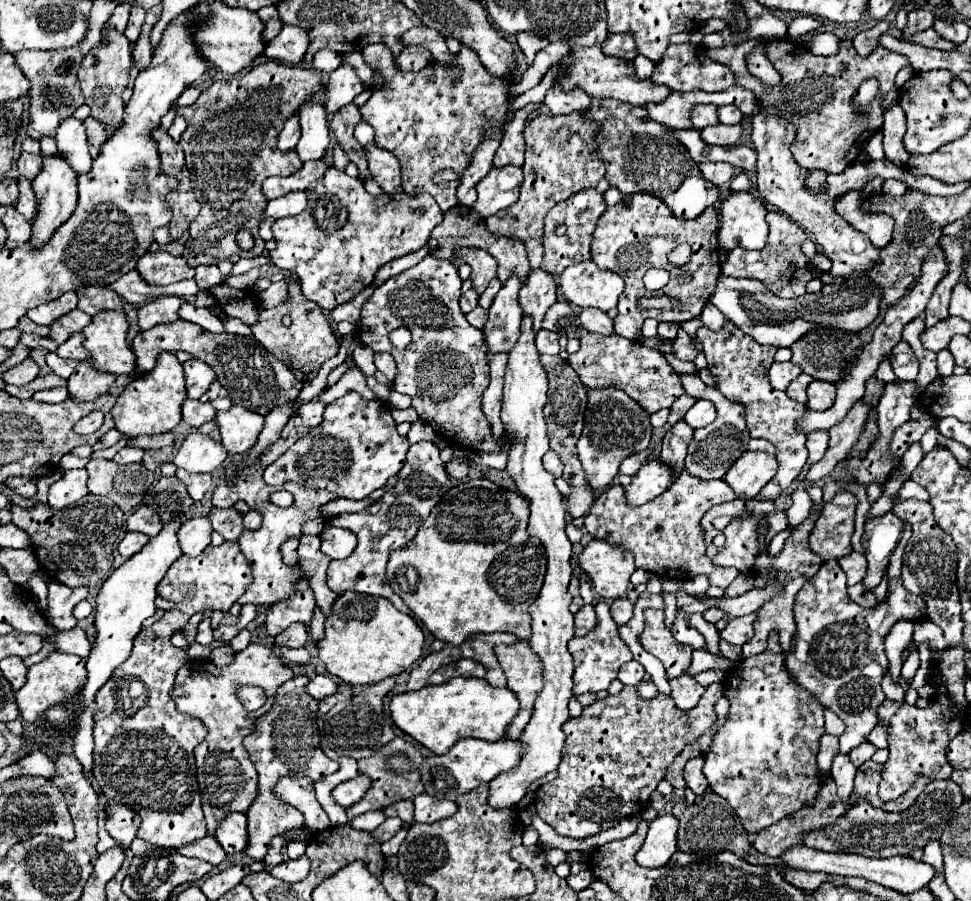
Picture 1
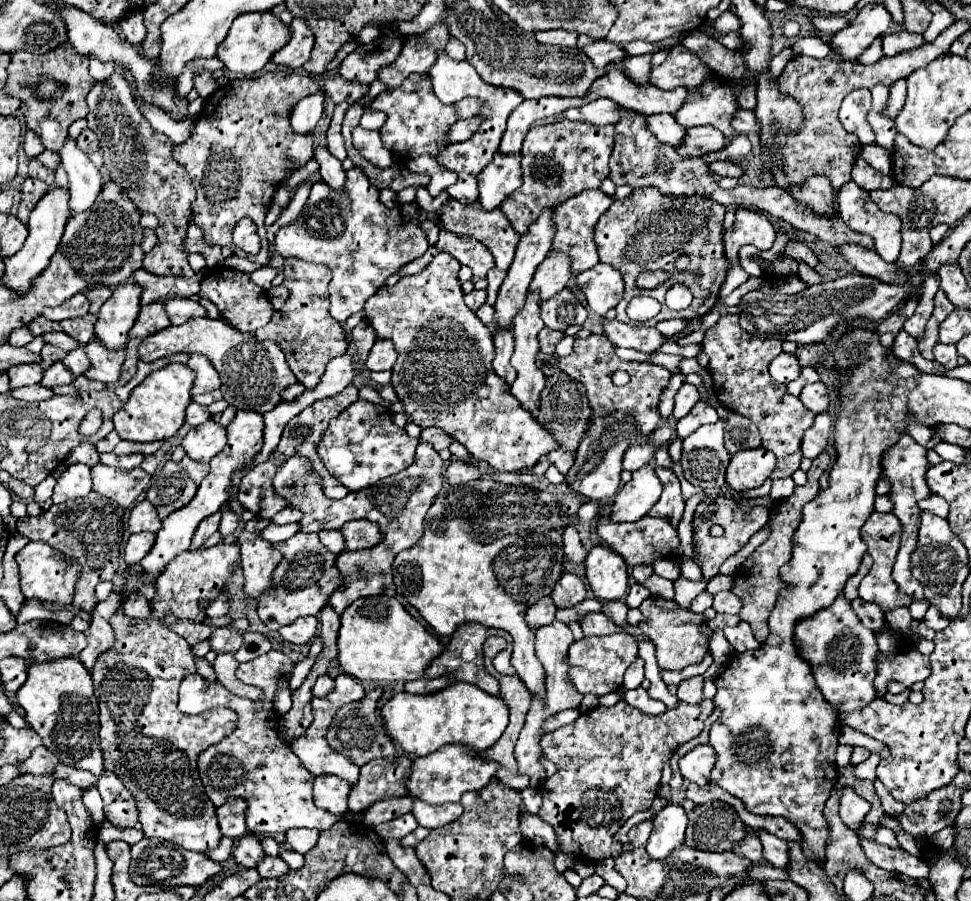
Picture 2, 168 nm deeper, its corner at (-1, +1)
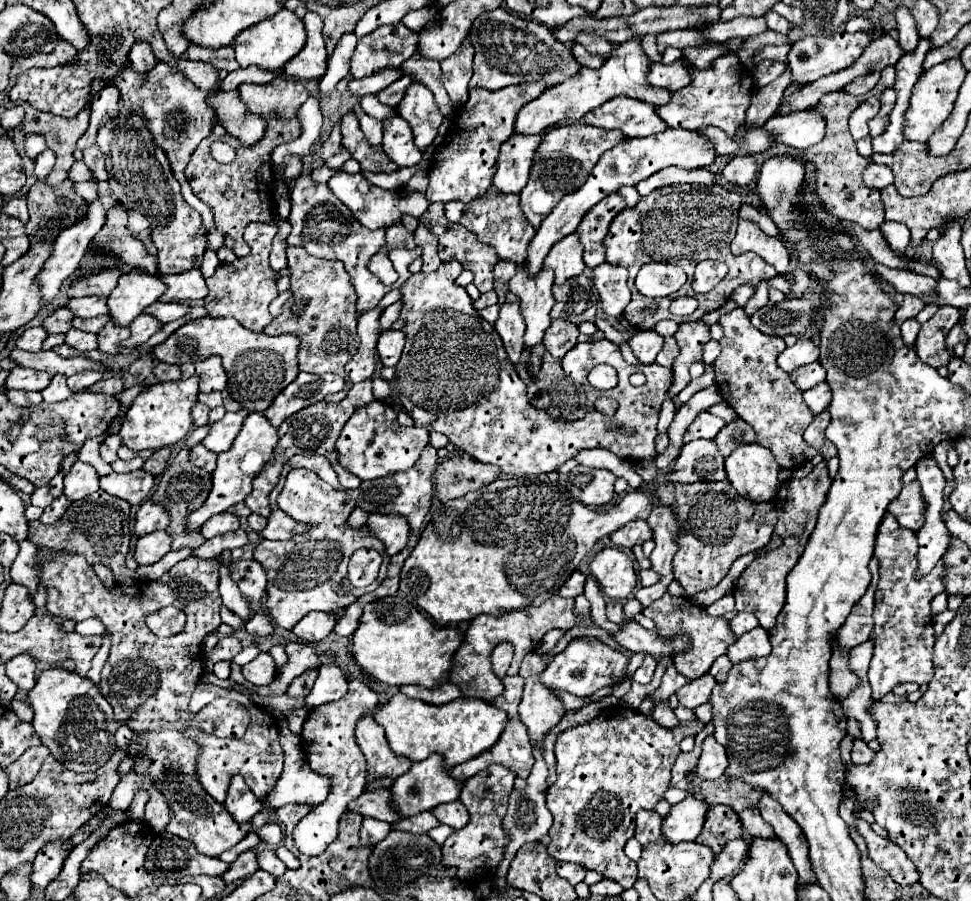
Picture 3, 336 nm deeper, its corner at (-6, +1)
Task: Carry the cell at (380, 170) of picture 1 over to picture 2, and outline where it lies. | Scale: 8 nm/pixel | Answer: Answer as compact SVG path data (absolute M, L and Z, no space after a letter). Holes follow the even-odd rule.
M357 126L353 130L353 146L363 158L367 158L377 168L389 168L395 162L393 154L381 144L379 132L369 132Z

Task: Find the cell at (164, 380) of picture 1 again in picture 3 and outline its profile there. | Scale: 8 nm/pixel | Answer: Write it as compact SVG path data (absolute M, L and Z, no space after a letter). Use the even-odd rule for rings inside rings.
M192 376L188 380L176 380L176 382L160 382L150 388L146 388L142 394L136 396L132 406L128 408L120 438L122 444L126 444L130 450L158 450L164 446L174 446L180 442L188 430L192 428L192 408L198 402L198 378Z

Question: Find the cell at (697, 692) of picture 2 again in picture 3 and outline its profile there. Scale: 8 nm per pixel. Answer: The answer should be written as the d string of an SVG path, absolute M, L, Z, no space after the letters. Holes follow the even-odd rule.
M706 674L706 676L702 676L702 678L698 678L698 680L692 680L692 682L684 684L684 686L676 692L676 696L678 696L678 700L680 700L680 704L682 704L684 708L694 710L694 708L698 708L700 704L706 704L706 702L710 700L710 692L712 692L714 684L716 684L714 676Z

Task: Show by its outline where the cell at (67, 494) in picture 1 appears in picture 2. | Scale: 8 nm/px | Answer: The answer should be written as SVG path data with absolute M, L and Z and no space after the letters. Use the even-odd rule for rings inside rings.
M73 464L69 466L61 478L57 480L57 486L53 490L53 504L61 504L71 498L87 496L91 492L91 476L89 476L89 466L85 464Z

